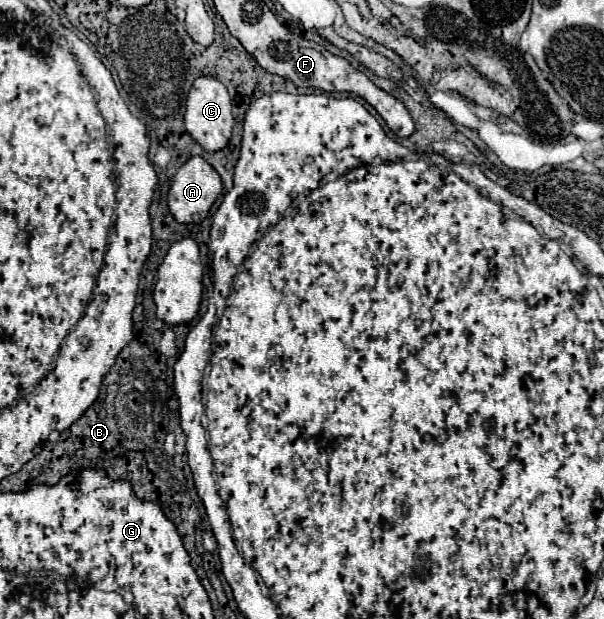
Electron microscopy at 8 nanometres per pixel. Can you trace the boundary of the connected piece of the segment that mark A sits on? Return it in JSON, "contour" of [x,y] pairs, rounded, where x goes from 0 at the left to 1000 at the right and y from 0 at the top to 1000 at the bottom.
{"contour":[[[315,254],[288,283],[278,338],[295,360],[334,357],[368,312],[368,289],[334,254]]]}

